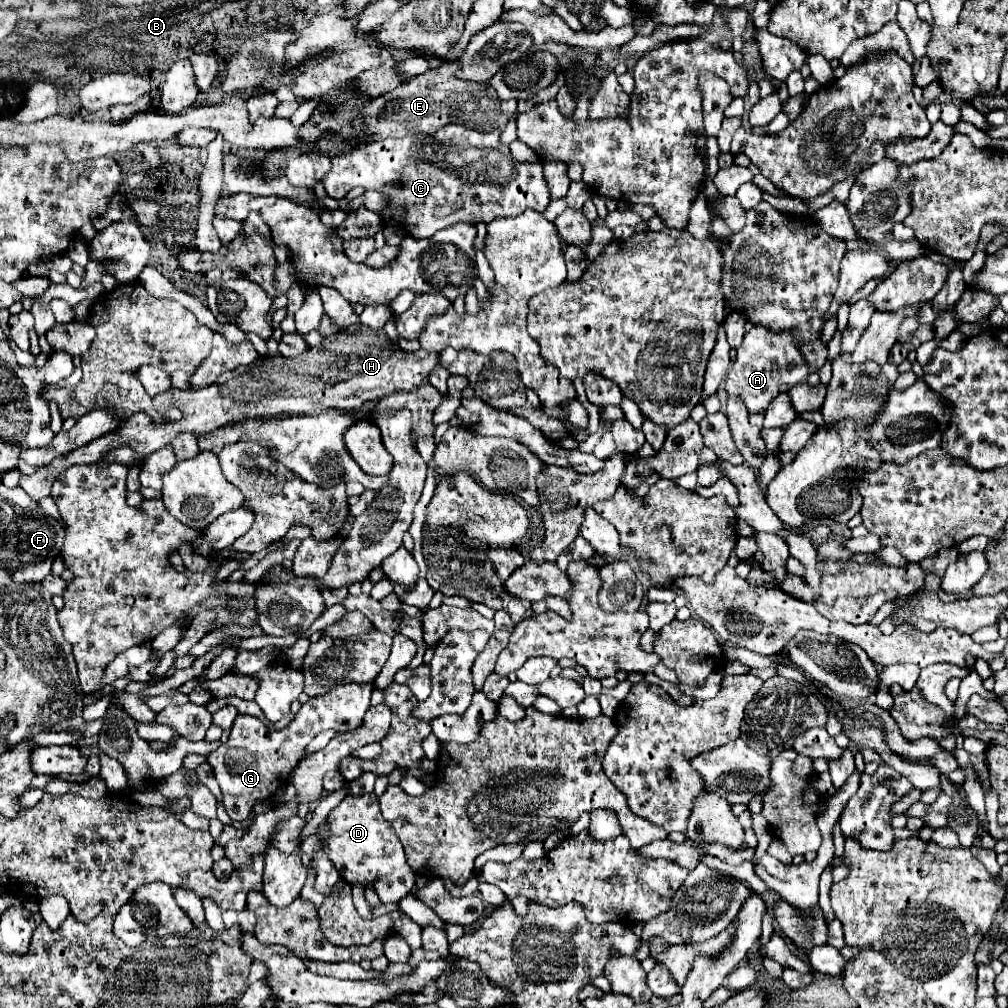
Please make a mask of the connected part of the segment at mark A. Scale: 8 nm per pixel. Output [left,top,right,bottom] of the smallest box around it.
[726,325,808,413]

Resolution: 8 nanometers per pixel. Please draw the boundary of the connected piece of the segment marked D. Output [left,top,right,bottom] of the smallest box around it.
[324,795,414,903]

